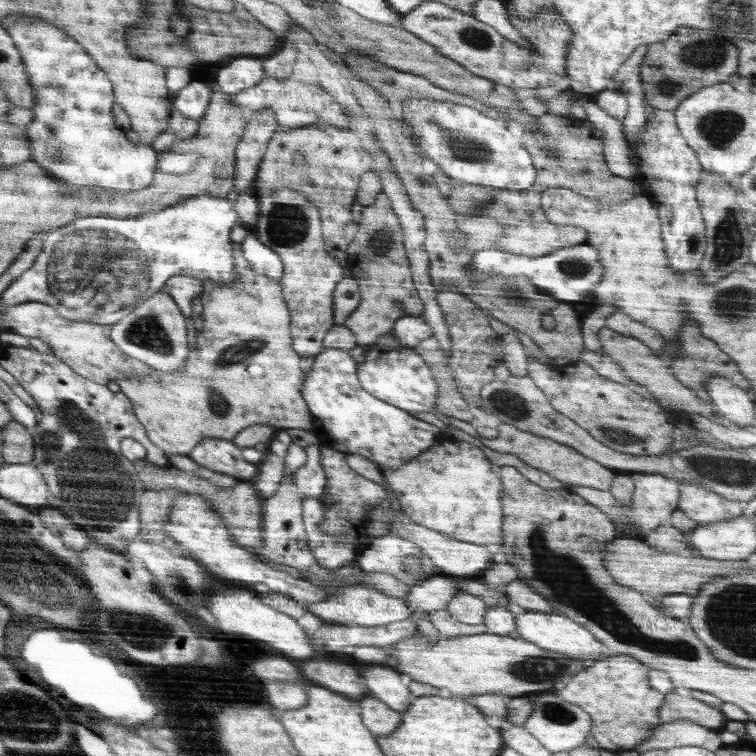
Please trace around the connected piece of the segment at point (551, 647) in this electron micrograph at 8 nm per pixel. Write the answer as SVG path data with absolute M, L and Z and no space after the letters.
M518 611L515 615L516 634L524 640L532 641L544 650L564 653L579 663L590 666L596 660L611 657L612 651L588 632L578 621L572 620L560 613L545 613L542 611Z

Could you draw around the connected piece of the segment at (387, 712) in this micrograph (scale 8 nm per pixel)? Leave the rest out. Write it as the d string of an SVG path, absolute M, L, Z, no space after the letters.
M364 696L357 700L358 709L362 713L363 723L375 736L389 735L402 723L403 715L391 709L384 701L374 696Z

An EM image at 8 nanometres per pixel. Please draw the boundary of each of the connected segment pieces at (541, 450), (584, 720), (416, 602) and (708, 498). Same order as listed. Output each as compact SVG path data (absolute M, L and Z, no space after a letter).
M443 417L447 425L458 427L464 432L474 435L480 439L486 447L498 451L500 453L515 454L520 460L527 462L530 466L539 468L554 478L560 479L562 482L568 483L571 486L580 485L592 487L601 491L608 491L612 484L612 479L618 474L617 471L598 464L595 460L580 454L577 450L570 448L568 445L563 445L554 442L552 439L536 436L532 433L524 432L522 429L516 428L513 424L501 423L498 429L498 436L494 438L483 438L476 430L472 429L466 421L459 419Z
M548 691L535 694L527 694L526 698L532 702L532 714L526 719L523 727L530 734L540 741L540 744L552 753L571 752L574 748L584 744L586 736L594 727L594 721L580 705L572 704L562 697L559 697L556 691Z
M434 574L428 580L411 587L407 605L411 612L432 612L447 607L455 594L461 593L457 577Z
M678 482L679 506L688 518L699 525L719 523L743 514L747 503L727 499L716 491L702 485Z

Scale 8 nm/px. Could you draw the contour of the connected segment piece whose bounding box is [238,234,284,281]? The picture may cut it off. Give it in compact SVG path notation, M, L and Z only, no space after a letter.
M249 234L244 241L238 244L242 254L246 257L250 269L256 275L268 276L275 281L282 280L284 264L279 253L265 245L256 235Z

